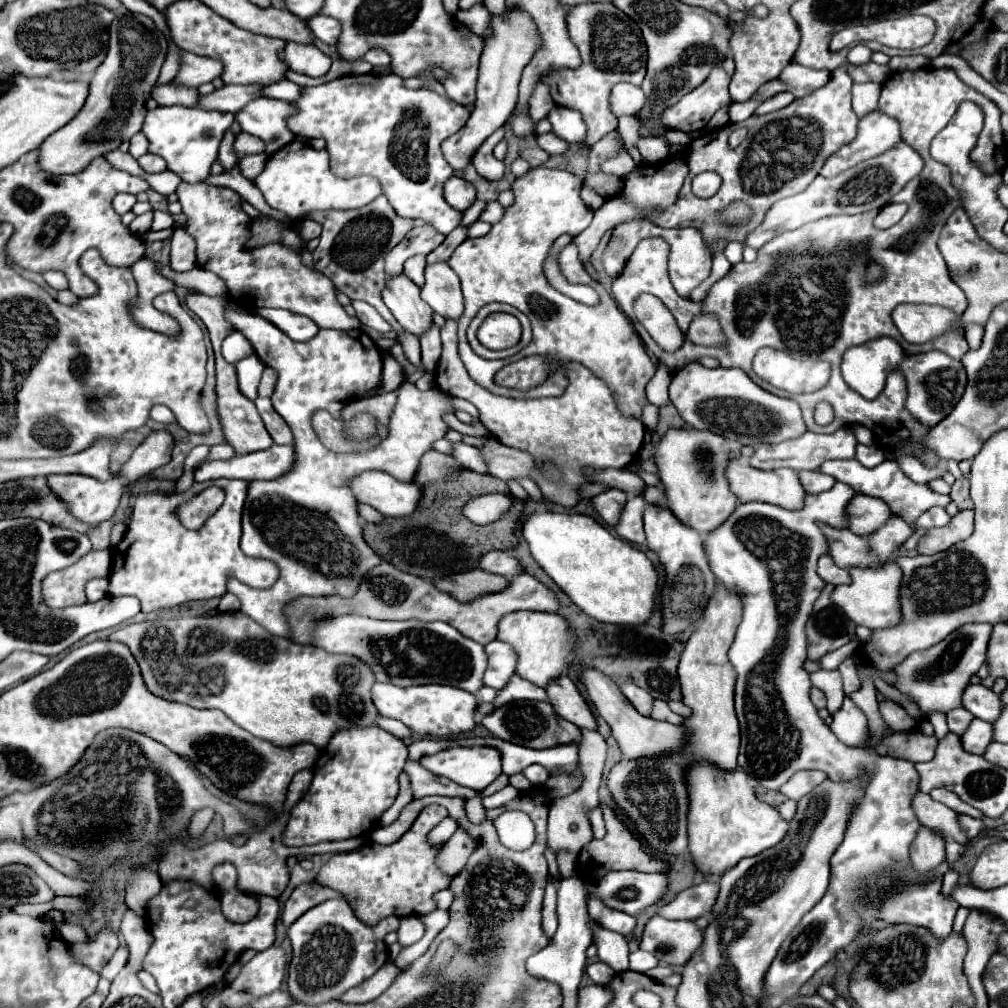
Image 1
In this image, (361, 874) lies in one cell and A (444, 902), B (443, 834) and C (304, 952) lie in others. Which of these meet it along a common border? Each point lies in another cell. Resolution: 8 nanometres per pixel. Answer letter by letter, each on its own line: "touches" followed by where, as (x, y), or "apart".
A: touches (436, 893)
B: touches (431, 830)
C: touches (364, 921)

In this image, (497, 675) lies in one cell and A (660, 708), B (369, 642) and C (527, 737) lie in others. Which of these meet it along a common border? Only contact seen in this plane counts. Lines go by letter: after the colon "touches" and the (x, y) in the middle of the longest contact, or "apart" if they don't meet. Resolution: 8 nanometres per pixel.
A: apart
B: touches (487, 664)
C: apart

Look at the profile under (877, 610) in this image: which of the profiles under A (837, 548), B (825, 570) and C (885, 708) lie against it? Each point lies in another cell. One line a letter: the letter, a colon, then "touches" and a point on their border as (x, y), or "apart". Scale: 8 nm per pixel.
A: touches (866, 567)
B: touches (848, 583)
C: apart

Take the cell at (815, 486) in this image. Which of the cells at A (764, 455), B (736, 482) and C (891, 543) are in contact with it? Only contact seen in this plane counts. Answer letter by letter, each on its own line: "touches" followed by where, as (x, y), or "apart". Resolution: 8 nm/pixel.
A: touches (809, 469)
B: touches (801, 483)
C: apart

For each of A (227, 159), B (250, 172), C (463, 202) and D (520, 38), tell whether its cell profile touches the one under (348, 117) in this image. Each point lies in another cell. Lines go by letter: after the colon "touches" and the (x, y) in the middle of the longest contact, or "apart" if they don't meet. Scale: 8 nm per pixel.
A: apart
B: apart
C: touches (445, 197)
D: touches (448, 137)

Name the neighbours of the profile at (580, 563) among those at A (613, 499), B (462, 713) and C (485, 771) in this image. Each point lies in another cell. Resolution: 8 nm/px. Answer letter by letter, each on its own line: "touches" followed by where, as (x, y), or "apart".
A: touches (606, 525)
B: apart
C: apart

